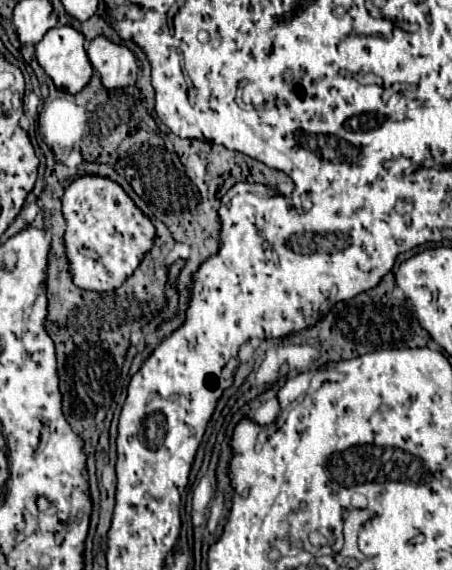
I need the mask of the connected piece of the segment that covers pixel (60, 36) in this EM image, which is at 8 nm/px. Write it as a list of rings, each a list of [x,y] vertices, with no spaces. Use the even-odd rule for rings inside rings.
[[[55,26],[35,46],[35,60],[39,62],[39,66],[45,70],[45,74],[53,80],[53,84],[59,90],[67,90],[69,94],[77,94],[83,86],[87,86],[87,82],[93,76],[93,70],[91,70],[91,64],[87,62],[87,52],[85,52],[83,44],[85,44],[85,38],[75,28]]]

